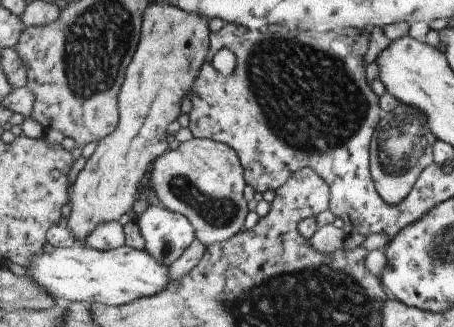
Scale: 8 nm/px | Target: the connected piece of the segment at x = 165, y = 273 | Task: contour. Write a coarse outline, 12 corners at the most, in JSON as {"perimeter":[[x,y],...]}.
{"perimeter":[[76,243],[32,261],[62,303],[124,307],[172,285],[150,251]]}

